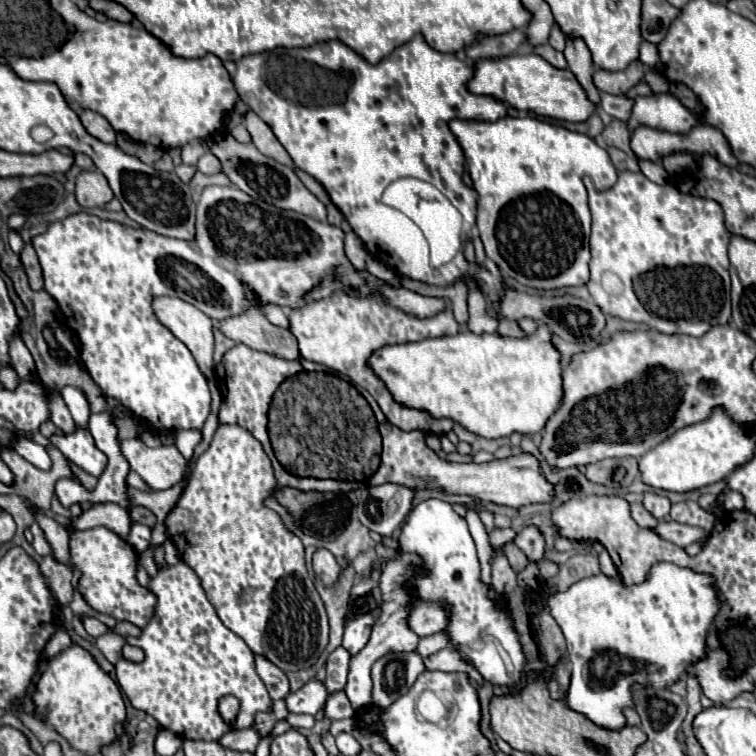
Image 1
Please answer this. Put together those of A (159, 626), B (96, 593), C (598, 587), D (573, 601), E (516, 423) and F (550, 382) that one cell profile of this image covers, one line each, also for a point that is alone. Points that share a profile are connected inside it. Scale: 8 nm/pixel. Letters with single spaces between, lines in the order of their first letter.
A
B
C D
E F

